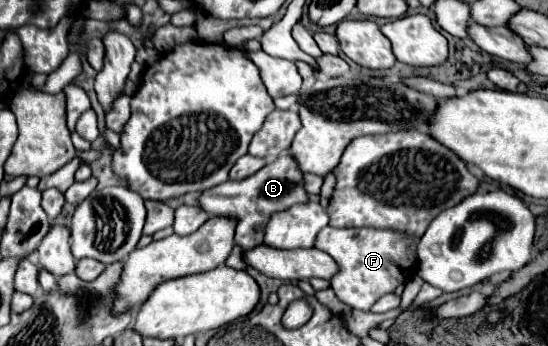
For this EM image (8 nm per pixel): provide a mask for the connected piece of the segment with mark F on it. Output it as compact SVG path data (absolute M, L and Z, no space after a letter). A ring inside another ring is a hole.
M326 226L316 240L316 248L330 254L340 266L340 272L330 282L336 298L356 310L370 310L382 294L394 292L400 282L406 282L416 266L416 244L418 238L408 238L392 230L332 226Z

